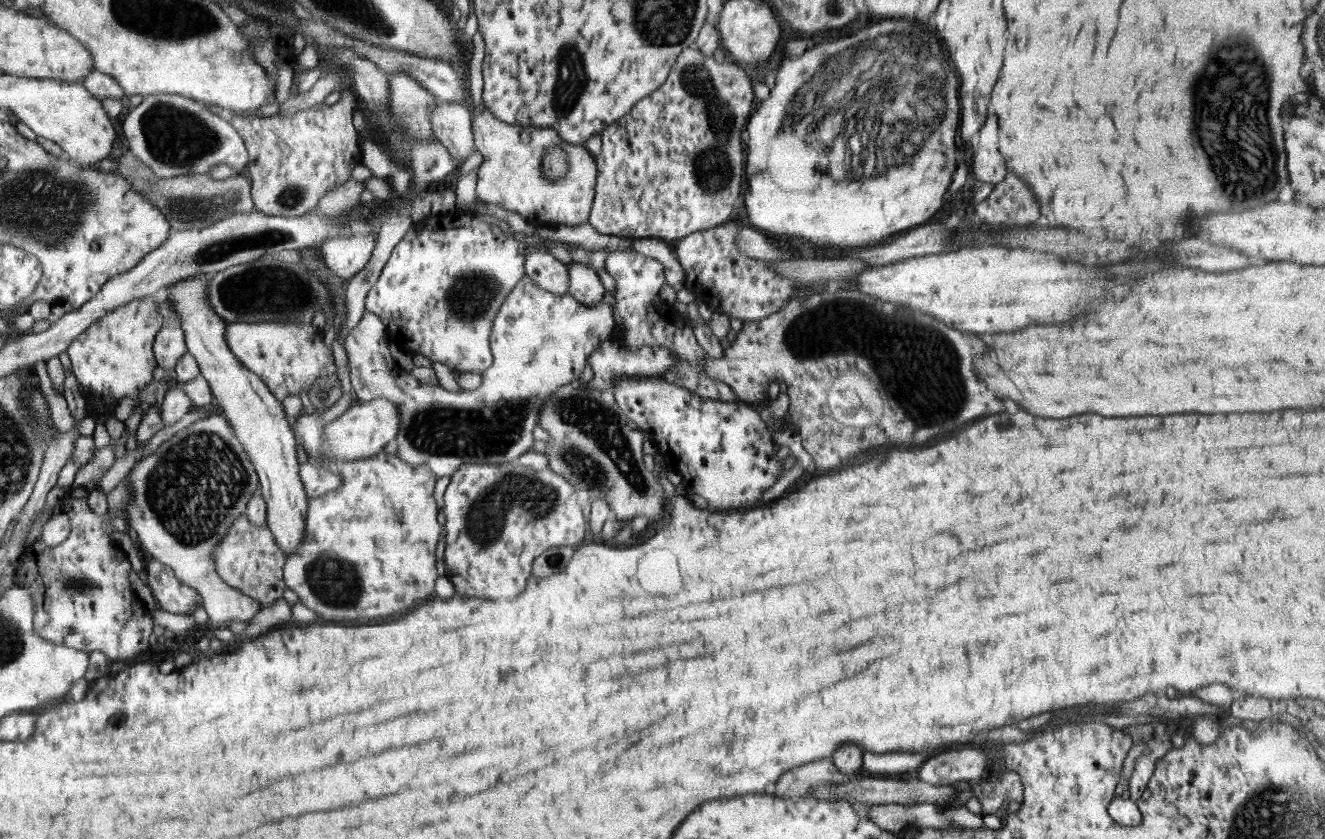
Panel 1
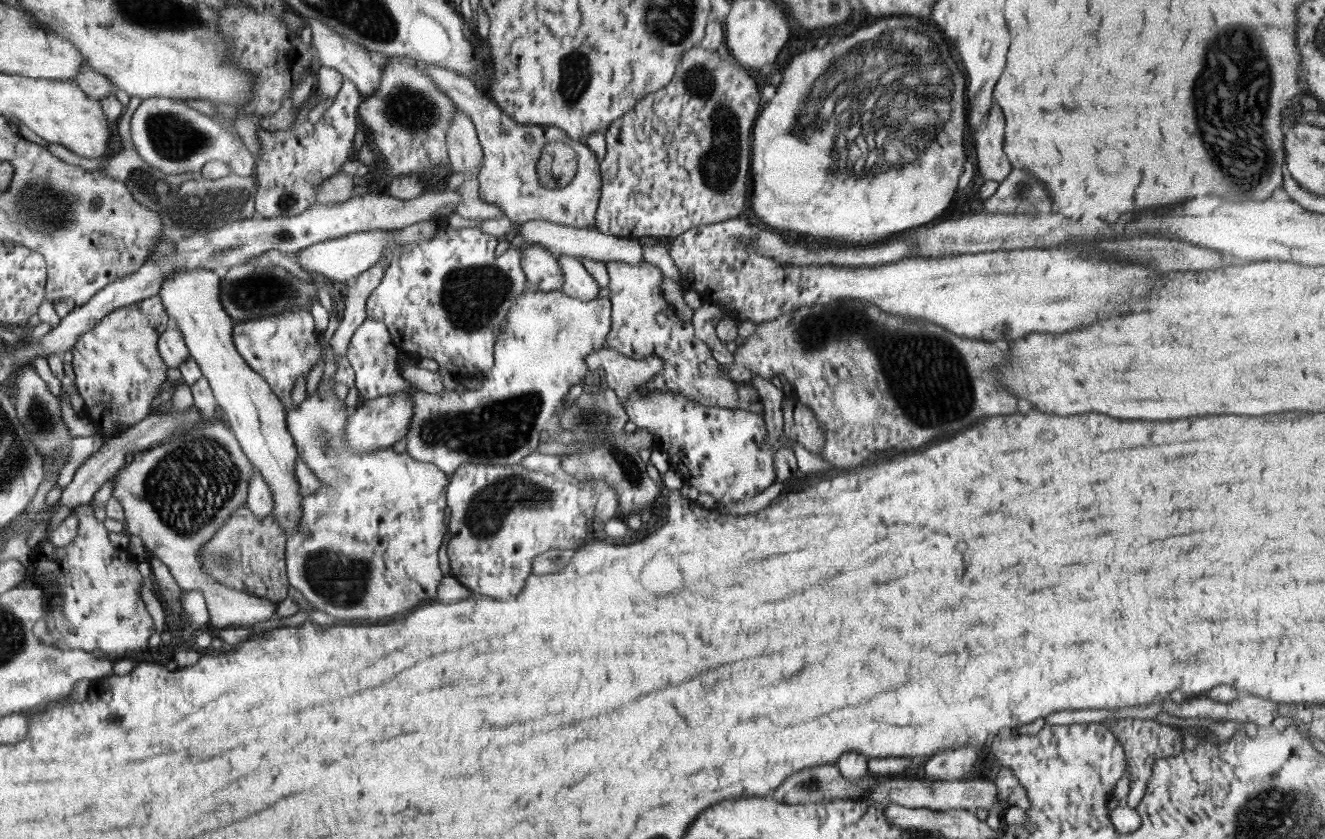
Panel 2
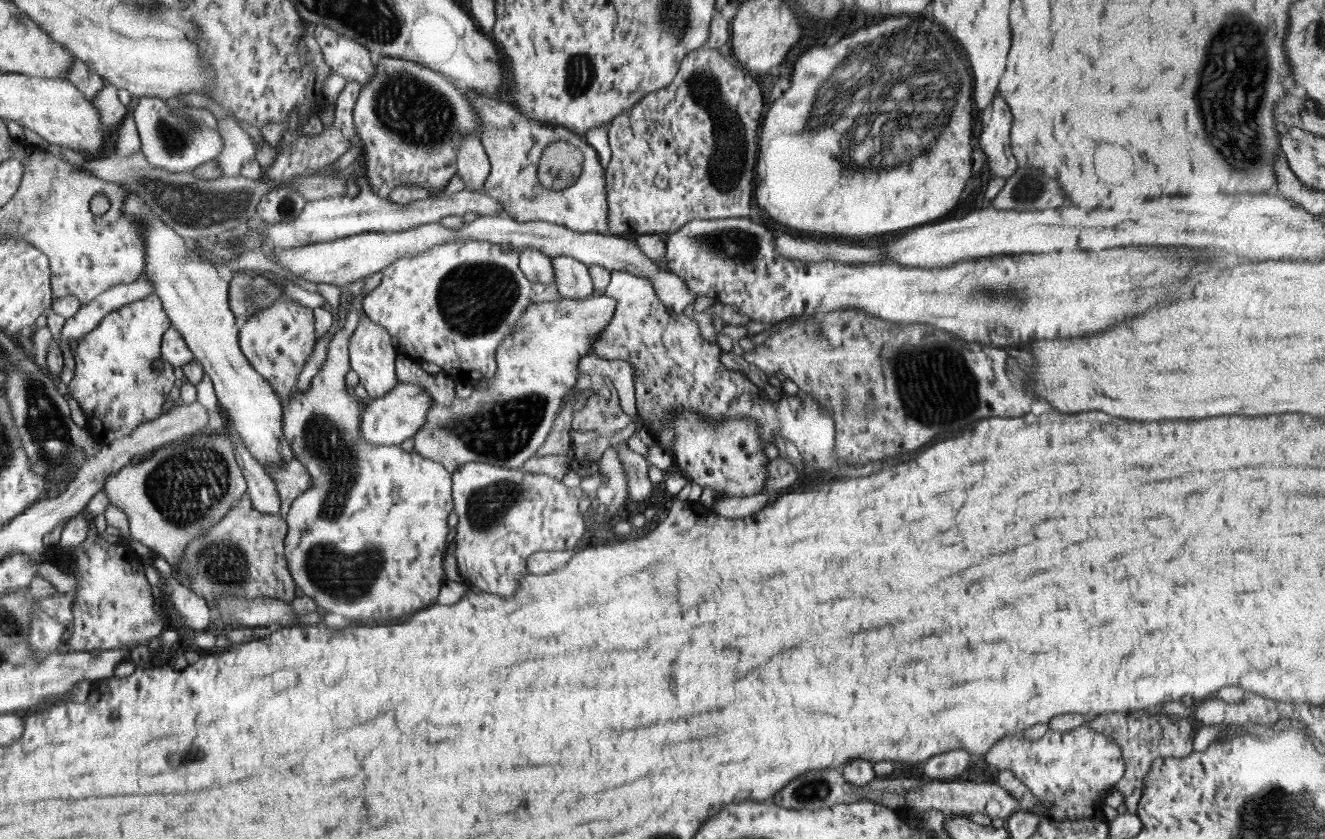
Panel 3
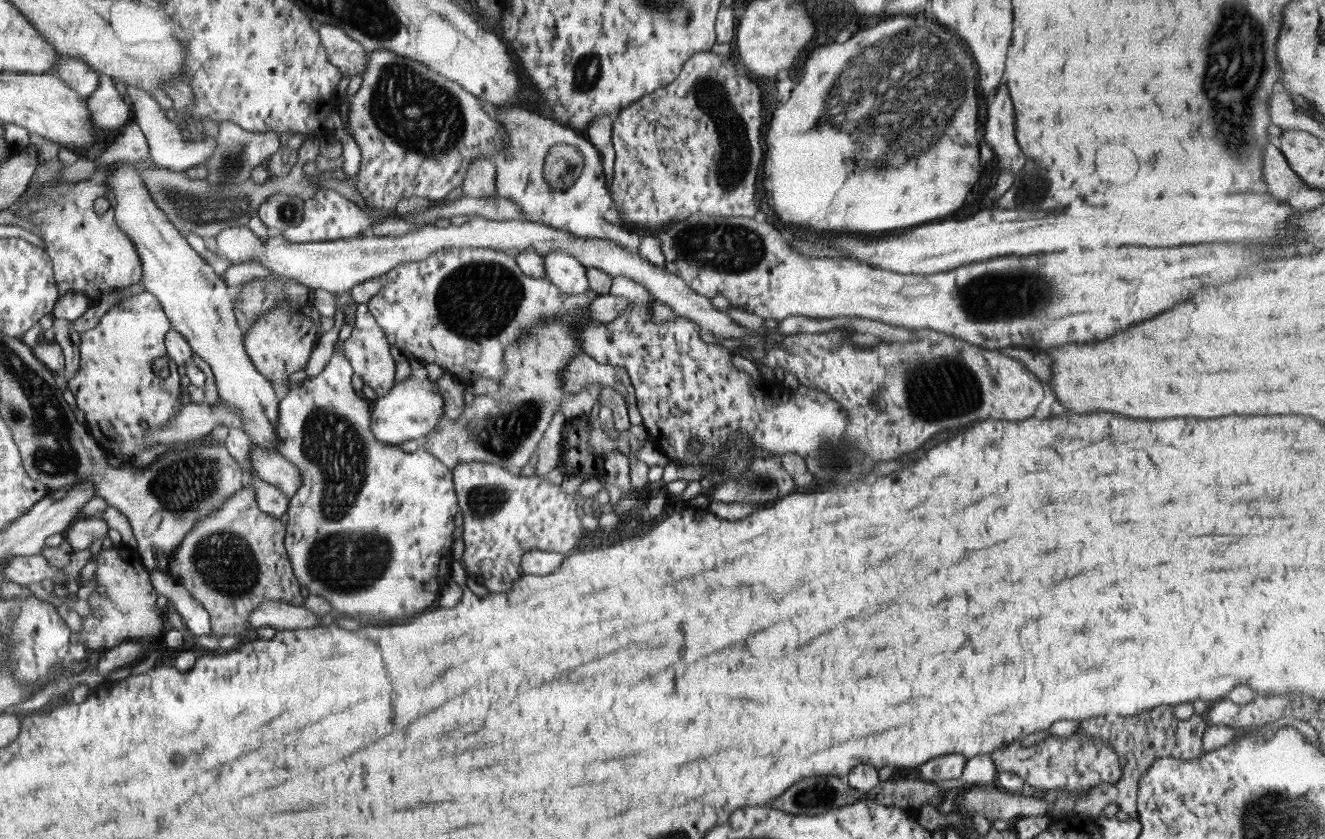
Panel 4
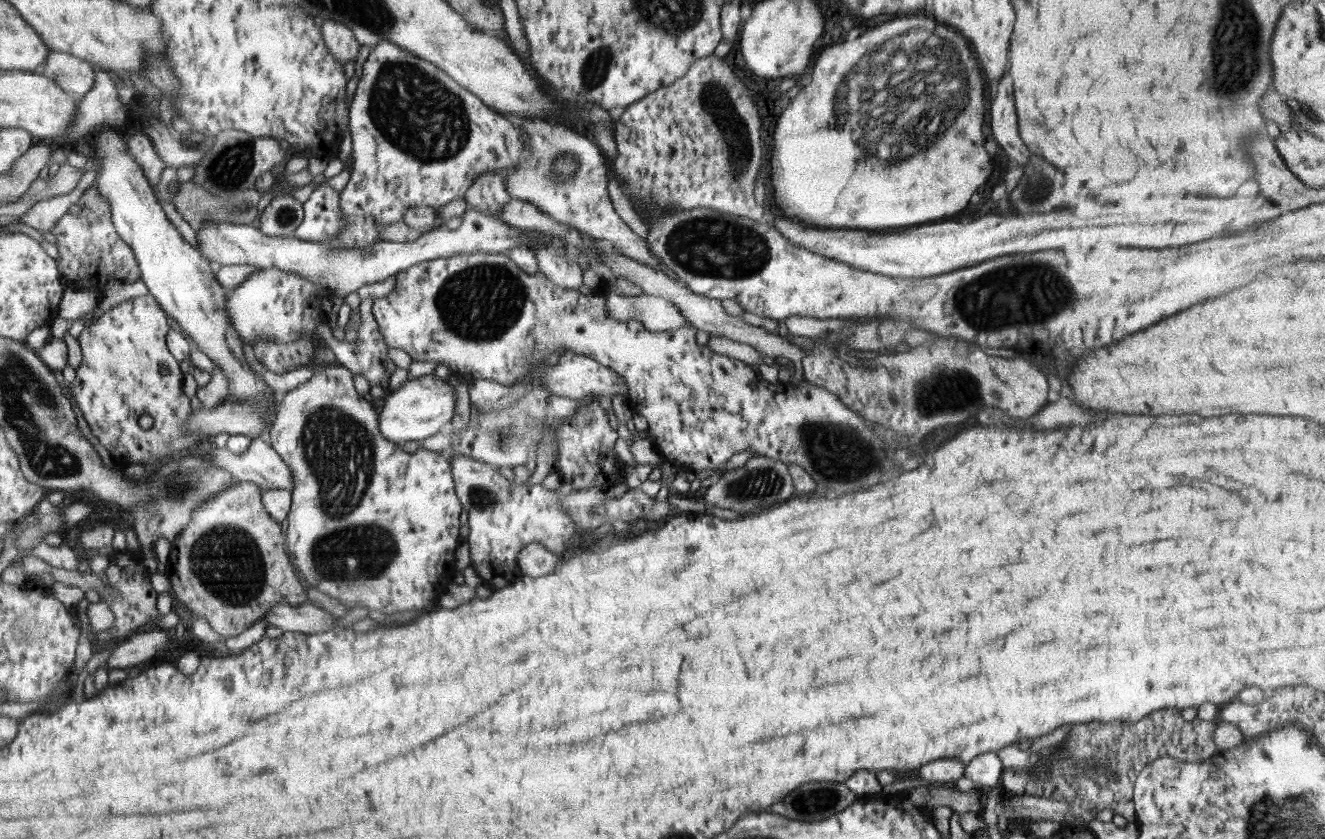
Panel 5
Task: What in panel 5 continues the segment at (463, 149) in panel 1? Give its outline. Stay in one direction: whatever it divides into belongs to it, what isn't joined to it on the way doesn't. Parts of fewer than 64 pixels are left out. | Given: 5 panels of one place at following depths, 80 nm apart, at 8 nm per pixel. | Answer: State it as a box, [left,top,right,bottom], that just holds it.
[465,172,511,218]

